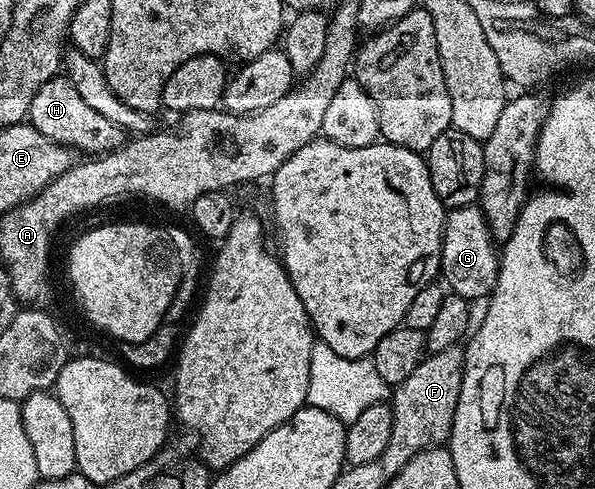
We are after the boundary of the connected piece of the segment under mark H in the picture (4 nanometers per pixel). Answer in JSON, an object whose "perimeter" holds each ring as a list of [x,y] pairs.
{"perimeter":[[[57,77],[46,81],[34,95],[34,101],[30,101],[27,122],[31,123],[38,133],[50,137],[50,141],[60,143],[63,147],[73,152],[85,151],[88,157],[99,157],[116,151],[124,146],[126,132],[114,121],[102,117],[91,105],[86,105],[82,97],[78,97],[78,89],[74,89],[72,82],[67,77]]]}

